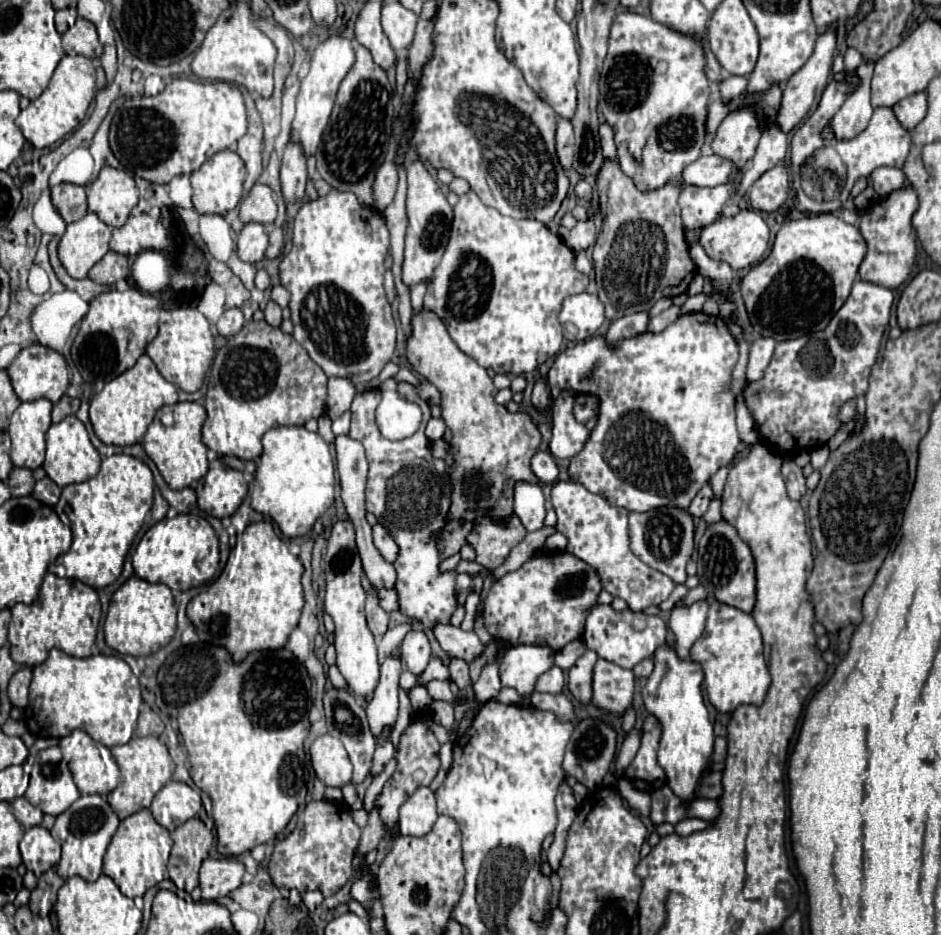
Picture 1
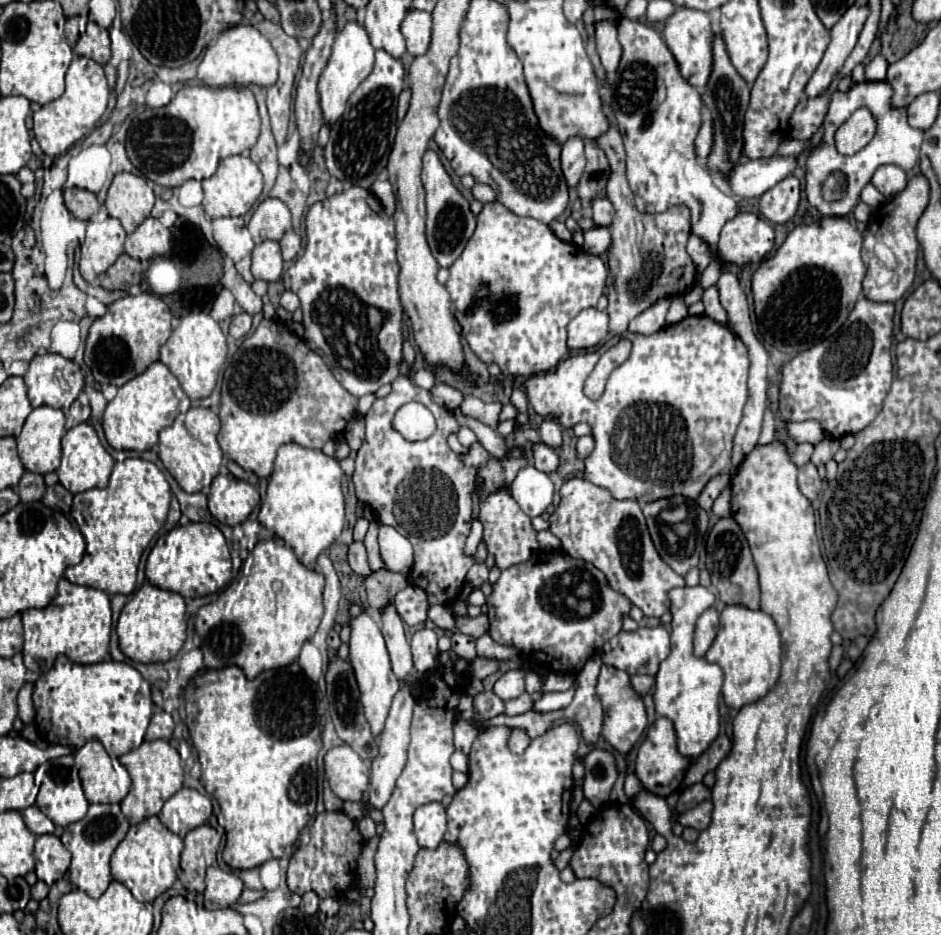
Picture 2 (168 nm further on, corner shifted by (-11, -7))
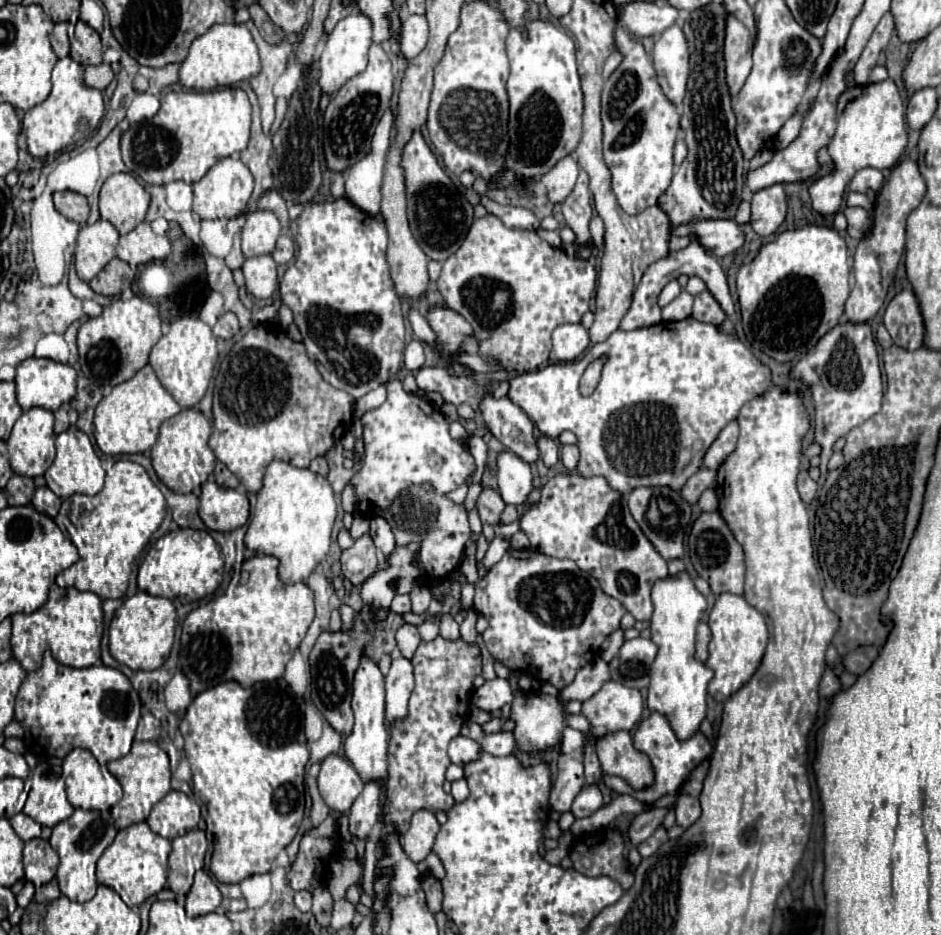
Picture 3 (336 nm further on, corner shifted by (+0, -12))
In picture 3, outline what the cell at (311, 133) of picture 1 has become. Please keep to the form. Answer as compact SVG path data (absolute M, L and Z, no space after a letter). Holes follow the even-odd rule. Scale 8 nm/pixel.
M353 12L337 26L333 32L327 36L325 46L319 56L319 86L321 86L321 96L333 96L347 80L357 76L359 72L365 70L367 66L367 50L371 46L371 22L365 18L361 12Z

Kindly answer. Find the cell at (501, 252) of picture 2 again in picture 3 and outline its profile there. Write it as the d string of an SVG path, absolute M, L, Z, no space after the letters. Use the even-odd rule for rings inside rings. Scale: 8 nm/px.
M497 216L477 218L461 248L451 254L437 280L445 306L461 314L473 328L479 356L495 358L507 372L529 372L547 364L551 352L551 332L561 324L575 324L589 310L595 292L597 270L589 260L569 258L561 248L549 246L535 230L507 228Z

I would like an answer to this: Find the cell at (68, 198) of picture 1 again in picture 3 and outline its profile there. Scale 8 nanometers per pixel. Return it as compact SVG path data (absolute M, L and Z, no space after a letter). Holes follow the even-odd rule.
M55 192L53 194L55 208L69 220L85 224L89 218L89 204L87 198L77 192Z

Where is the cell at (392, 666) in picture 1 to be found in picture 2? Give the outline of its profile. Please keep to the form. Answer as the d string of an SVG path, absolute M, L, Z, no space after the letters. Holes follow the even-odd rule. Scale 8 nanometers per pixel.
M392 601L382 607L380 619L382 619L382 635L386 639L386 647L388 647L390 661L392 661L392 671L404 681L410 675L410 671L414 669L412 653L410 653L410 645L404 635L402 617L398 615Z

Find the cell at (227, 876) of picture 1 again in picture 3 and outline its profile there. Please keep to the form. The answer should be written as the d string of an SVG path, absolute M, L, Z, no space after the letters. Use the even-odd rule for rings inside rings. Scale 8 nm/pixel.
M197 870L195 882L187 894L185 910L189 916L203 916L209 912L215 912L215 908L221 904L221 892L211 880L211 876L205 870Z

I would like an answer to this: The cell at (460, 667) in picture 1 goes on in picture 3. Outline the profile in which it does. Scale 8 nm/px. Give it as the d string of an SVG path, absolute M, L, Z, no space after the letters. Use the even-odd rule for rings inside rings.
M443 614L443 616L441 616L439 630L441 630L441 636L443 636L445 640L455 642L455 640L459 640L459 638L461 638L461 634L459 634L459 624L457 624L451 616L447 616L447 614Z

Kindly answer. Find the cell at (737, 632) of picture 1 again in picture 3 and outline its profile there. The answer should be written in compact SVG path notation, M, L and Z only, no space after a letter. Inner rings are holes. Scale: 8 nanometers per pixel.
M729 592L717 598L709 614L709 628L713 636L709 642L709 658L705 664L715 672L713 682L709 684L709 694L717 702L725 702L741 686L745 686L761 666L769 642L769 632L767 632L765 618L753 606L749 606L743 596L729 594Z

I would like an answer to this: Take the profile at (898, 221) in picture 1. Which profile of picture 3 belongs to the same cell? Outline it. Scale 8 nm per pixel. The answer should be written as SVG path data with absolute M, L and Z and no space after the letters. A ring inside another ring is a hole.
M903 160L893 170L887 182L883 184L881 194L877 196L877 204L873 210L873 228L859 242L853 256L853 276L855 286L845 304L845 316L851 322L867 322L871 320L885 302L887 290L895 280L895 272L905 248L905 220L911 210L919 206L925 196L925 182L917 170L917 162Z

